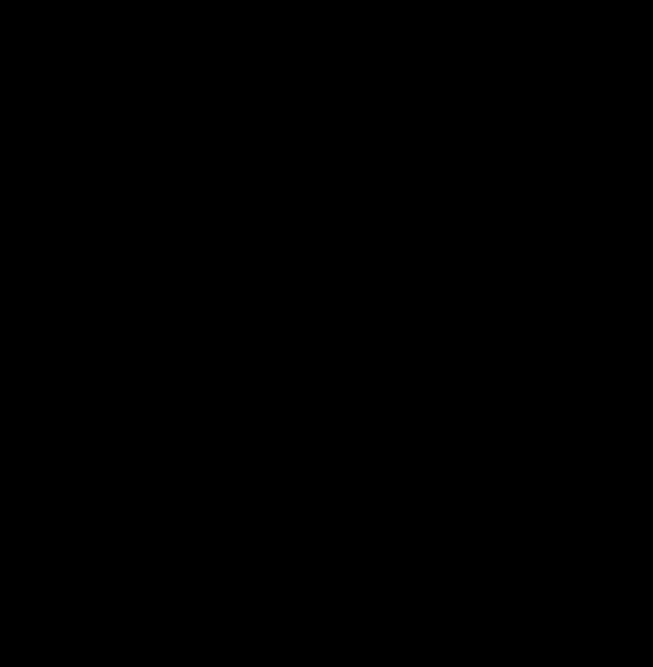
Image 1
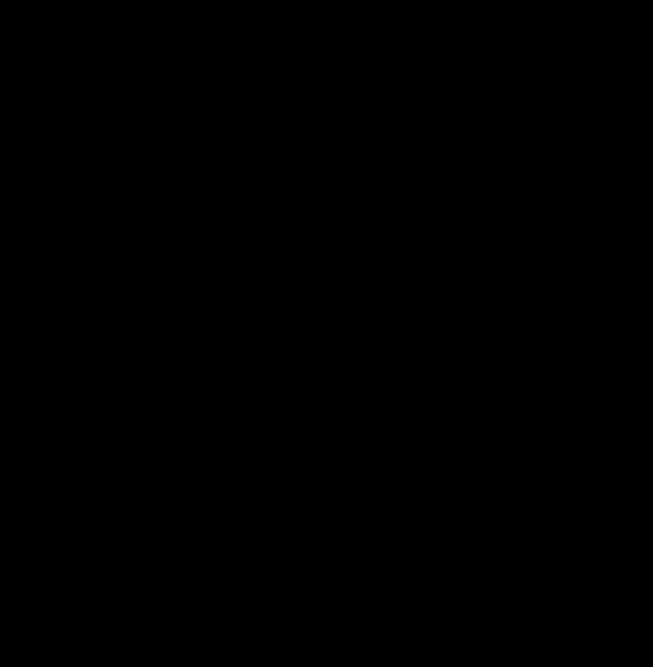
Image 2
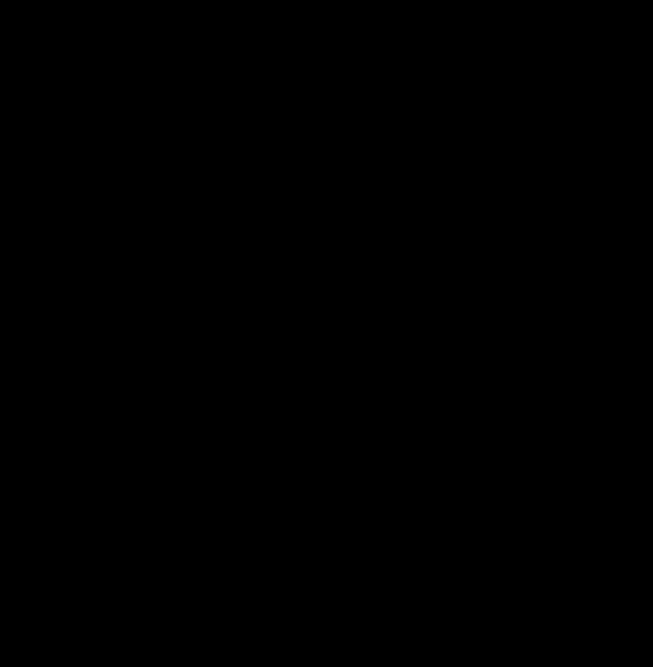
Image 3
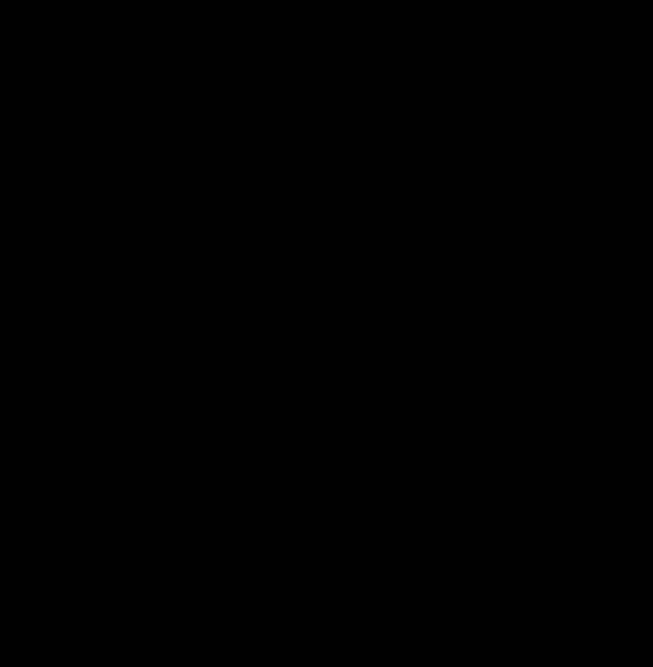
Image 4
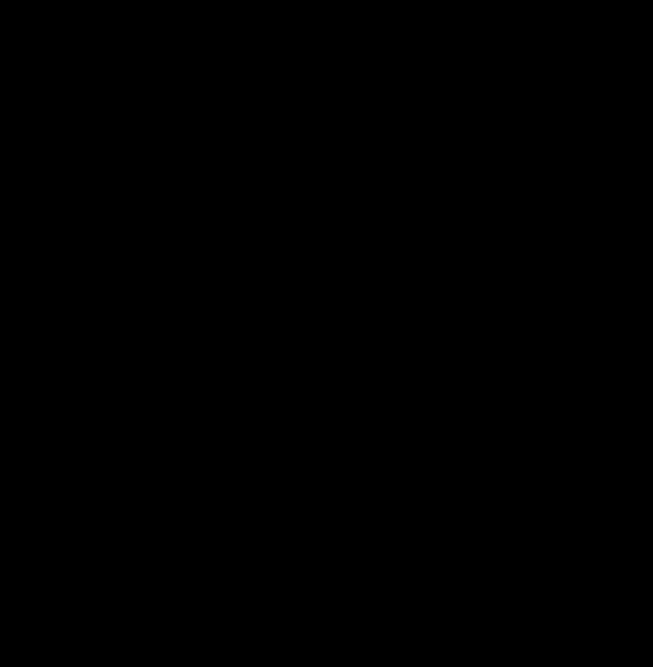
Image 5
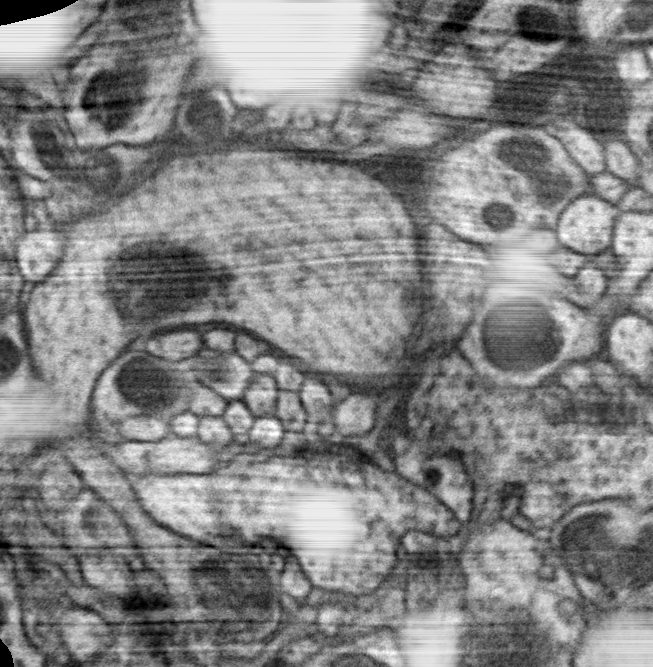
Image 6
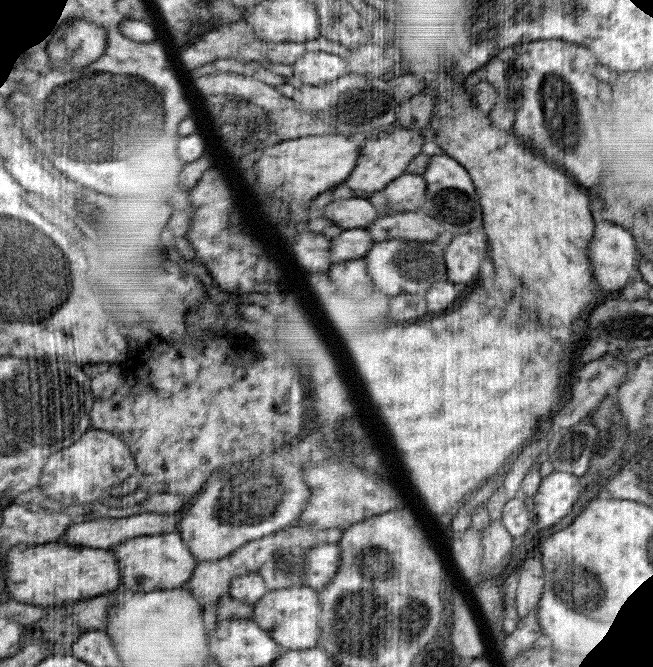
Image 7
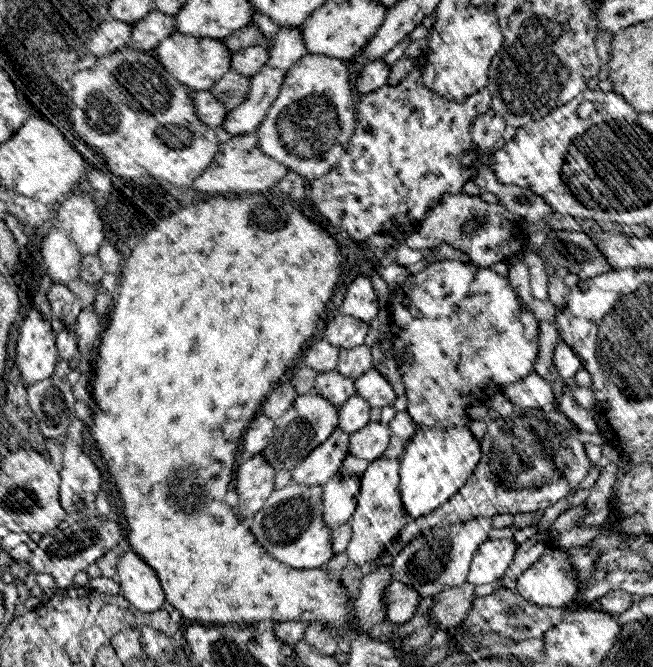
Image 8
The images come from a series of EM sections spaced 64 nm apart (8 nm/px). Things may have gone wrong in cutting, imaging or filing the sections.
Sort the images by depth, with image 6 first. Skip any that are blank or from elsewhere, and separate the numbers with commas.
6, 8, 7

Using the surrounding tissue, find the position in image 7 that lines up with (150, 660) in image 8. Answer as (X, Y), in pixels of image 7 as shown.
(649, 182)

